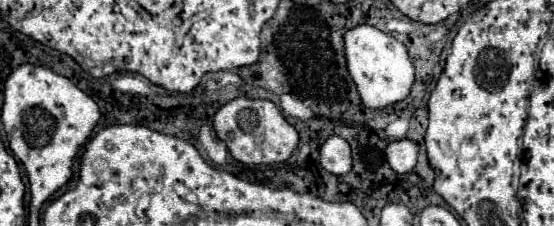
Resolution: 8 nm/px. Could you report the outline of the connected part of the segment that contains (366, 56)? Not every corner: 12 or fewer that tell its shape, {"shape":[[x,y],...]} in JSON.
{"shape":[[370,24],[346,40],[364,106],[404,100],[414,66],[402,42]]}

